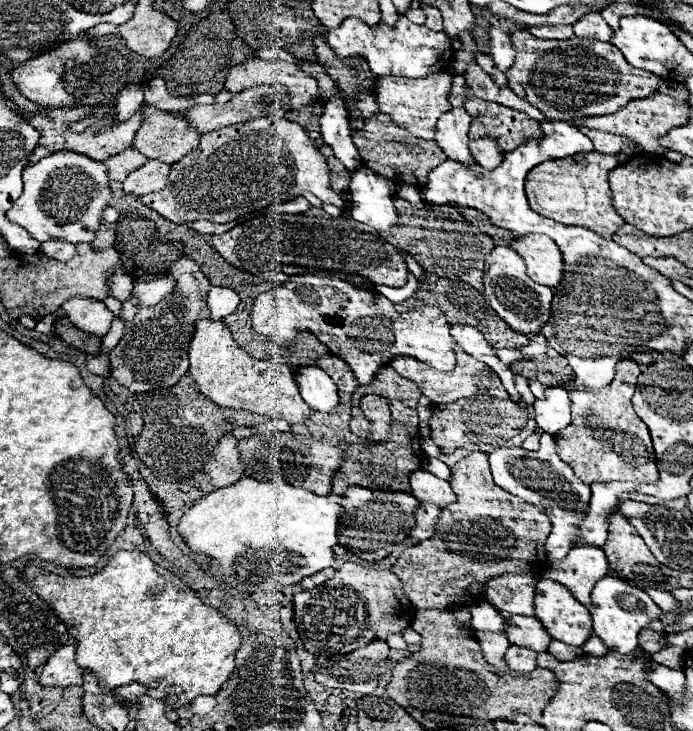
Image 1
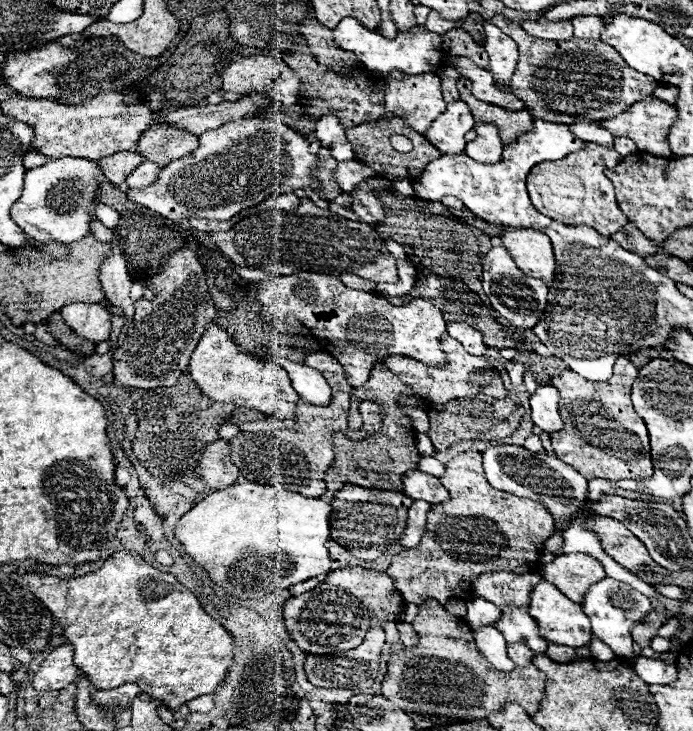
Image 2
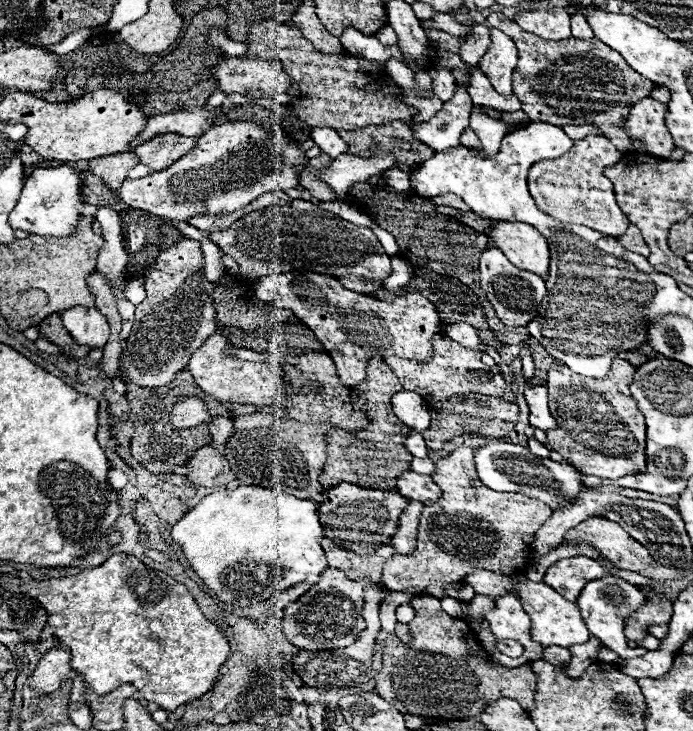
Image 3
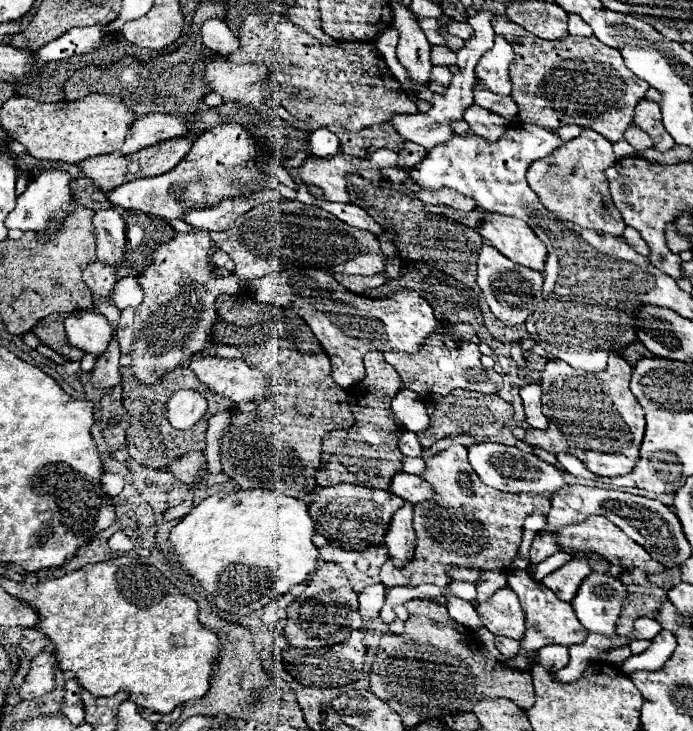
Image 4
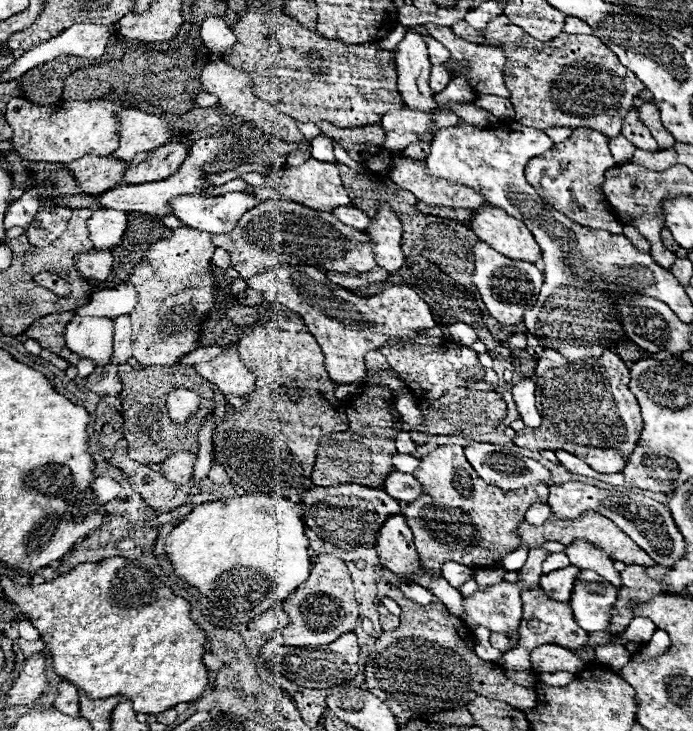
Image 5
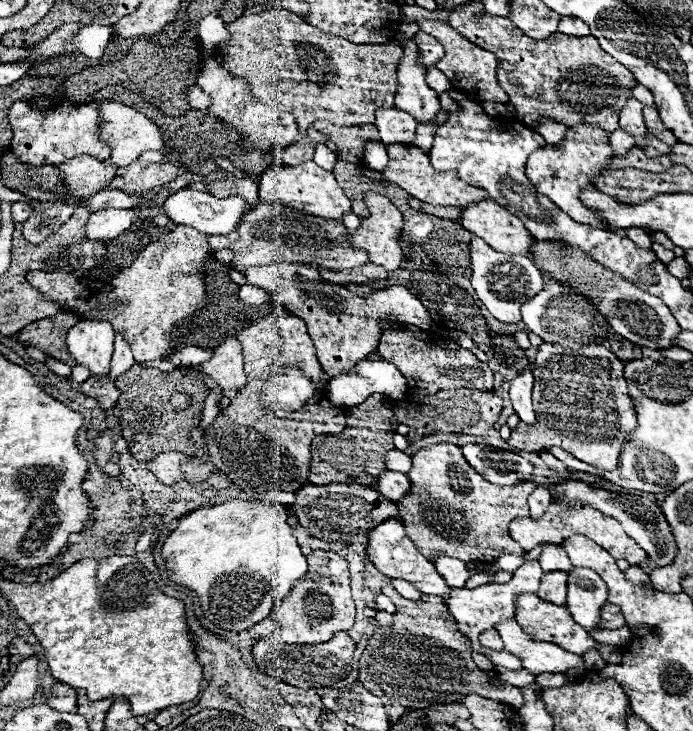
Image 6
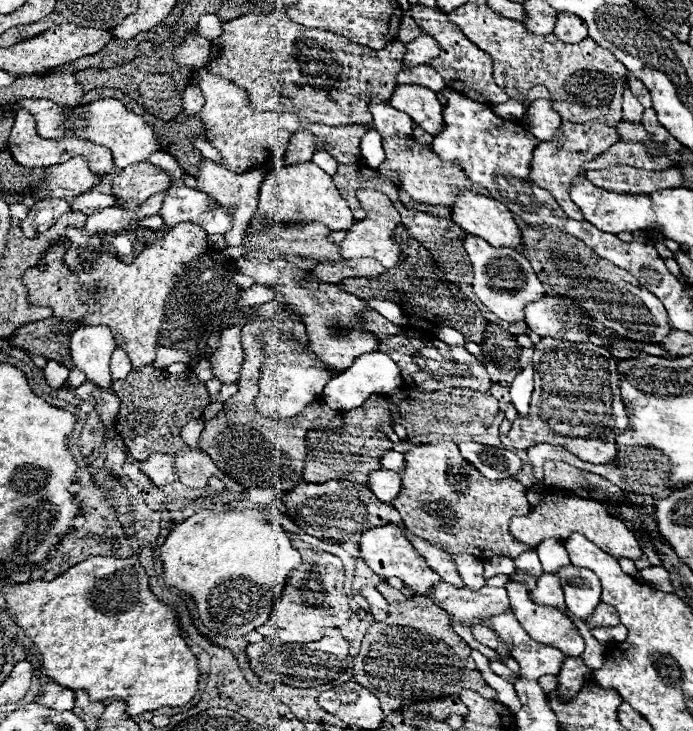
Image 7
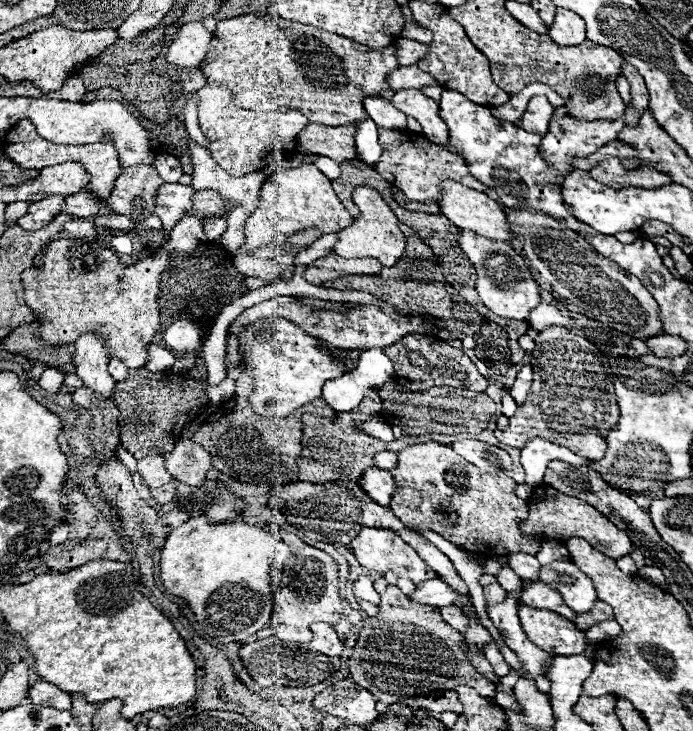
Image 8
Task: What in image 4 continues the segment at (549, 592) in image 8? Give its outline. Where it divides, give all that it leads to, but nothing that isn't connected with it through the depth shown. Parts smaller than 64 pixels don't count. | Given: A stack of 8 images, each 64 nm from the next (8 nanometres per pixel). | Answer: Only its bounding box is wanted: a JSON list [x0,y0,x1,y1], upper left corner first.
[542,560,592,600]

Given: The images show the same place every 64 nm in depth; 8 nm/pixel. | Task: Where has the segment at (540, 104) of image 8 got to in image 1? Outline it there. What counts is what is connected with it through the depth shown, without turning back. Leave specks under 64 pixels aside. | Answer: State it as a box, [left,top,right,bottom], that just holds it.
[576,126,628,154]

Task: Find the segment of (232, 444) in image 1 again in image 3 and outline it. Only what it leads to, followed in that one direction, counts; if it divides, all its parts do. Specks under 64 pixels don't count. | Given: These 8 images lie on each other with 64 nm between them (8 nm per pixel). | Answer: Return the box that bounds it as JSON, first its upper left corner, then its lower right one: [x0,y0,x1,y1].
[184,448,236,488]

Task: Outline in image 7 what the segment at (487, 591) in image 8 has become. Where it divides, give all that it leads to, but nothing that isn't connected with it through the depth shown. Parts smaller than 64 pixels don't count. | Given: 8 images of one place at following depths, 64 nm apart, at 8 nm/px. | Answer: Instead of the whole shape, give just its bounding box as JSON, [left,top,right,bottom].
[424,582,508,624]

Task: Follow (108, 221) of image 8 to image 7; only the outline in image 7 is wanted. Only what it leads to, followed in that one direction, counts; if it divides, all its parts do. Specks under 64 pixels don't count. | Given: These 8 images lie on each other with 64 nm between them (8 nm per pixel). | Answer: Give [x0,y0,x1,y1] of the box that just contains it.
[130,214,164,230]

